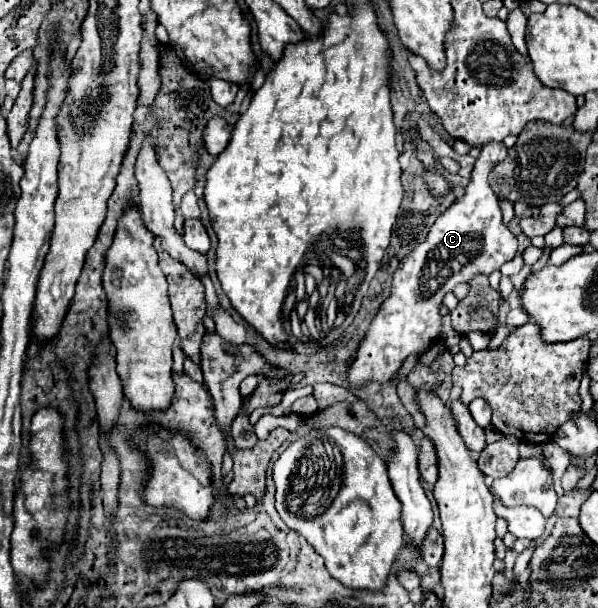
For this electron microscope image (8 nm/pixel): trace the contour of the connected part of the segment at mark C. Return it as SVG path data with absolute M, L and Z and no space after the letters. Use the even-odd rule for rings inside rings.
M491 141L481 149L481 155L473 167L465 195L459 197L443 215L437 217L427 239L407 255L395 275L391 297L381 305L375 321L371 323L365 339L361 341L355 363L349 371L349 381L359 387L367 381L387 383L397 373L407 355L421 351L427 345L439 341L441 315L439 305L457 283L465 283L473 275L489 275L493 269L501 269L517 253L515 235L503 225L501 209L495 193L491 191L487 177L497 163L507 157L503 143Z

